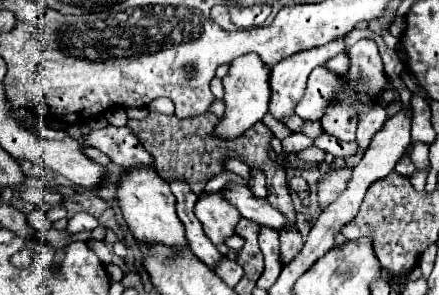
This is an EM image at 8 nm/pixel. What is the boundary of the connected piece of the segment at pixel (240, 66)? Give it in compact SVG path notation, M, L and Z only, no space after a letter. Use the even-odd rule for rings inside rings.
M254 53L240 57L230 65L228 75L222 79L222 85L224 85L224 99L222 101L226 105L226 113L216 123L214 133L212 133L214 137L226 139L226 141L236 139L268 113L268 97L270 97L268 75L270 75L270 69L266 69L262 65L262 61L258 61L258 55L254 55Z

